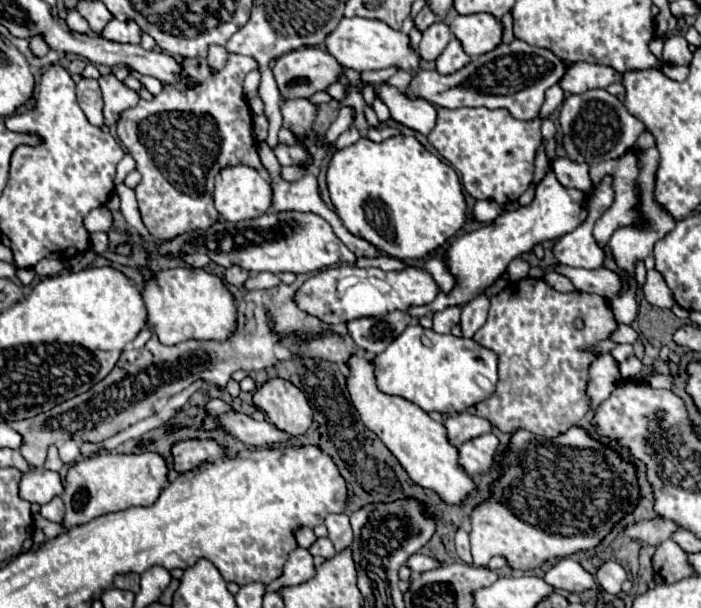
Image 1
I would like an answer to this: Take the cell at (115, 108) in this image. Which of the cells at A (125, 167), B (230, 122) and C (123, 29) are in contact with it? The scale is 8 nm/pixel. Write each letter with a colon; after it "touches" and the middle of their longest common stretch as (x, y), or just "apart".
A: apart
B: touches (123, 111)
C: apart

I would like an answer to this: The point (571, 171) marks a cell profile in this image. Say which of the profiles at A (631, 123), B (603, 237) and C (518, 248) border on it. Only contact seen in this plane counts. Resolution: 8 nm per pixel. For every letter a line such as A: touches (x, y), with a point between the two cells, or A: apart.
A: touches (578, 161)
B: touches (590, 176)
C: touches (566, 186)

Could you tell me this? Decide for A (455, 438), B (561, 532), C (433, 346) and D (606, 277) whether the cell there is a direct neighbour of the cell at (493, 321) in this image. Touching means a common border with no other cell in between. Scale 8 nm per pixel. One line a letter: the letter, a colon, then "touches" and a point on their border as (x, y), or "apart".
A: touches (483, 417)
B: touches (541, 434)
C: touches (497, 368)
D: touches (592, 292)

